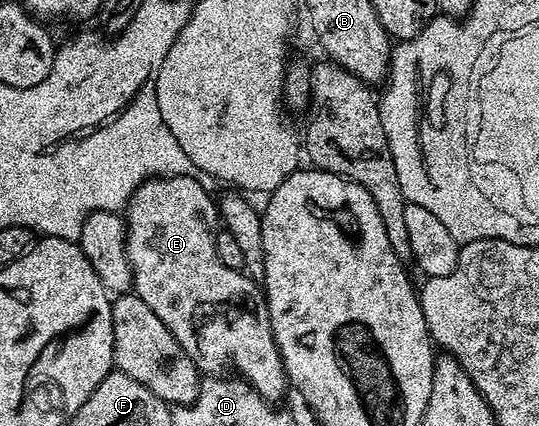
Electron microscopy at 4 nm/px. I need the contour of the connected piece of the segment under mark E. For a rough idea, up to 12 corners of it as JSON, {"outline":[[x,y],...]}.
{"outline":[[191,175],[128,198],[134,293],[208,377],[289,390],[261,284]]}

